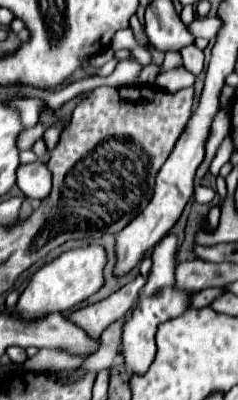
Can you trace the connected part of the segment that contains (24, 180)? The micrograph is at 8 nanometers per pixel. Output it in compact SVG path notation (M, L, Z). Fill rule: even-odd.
M41 161L19 165L17 187L25 193L25 197L41 201L49 195L49 189L51 189L51 171Z

